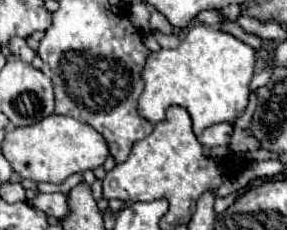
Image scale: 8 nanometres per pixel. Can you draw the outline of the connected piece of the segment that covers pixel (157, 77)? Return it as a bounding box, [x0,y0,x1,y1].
[138,24,256,136]

